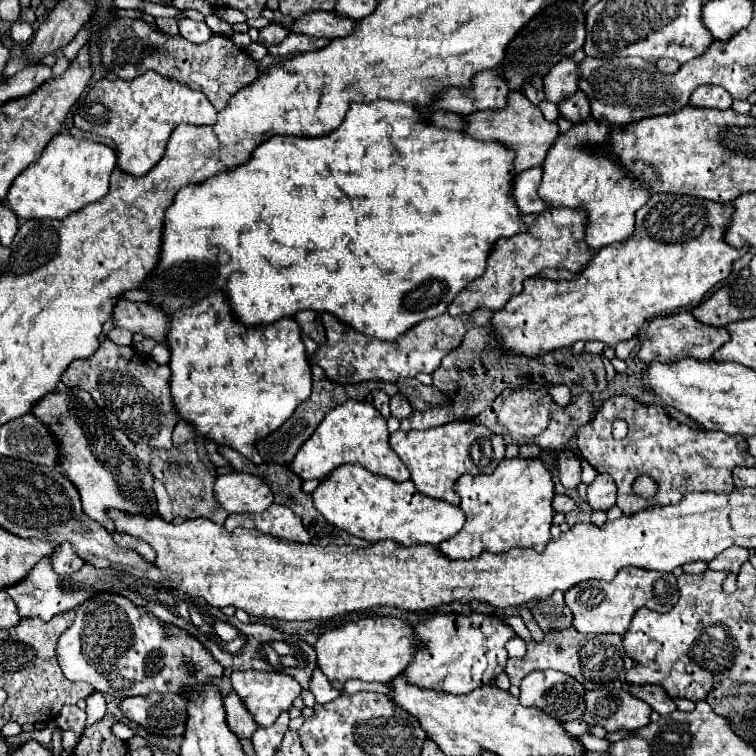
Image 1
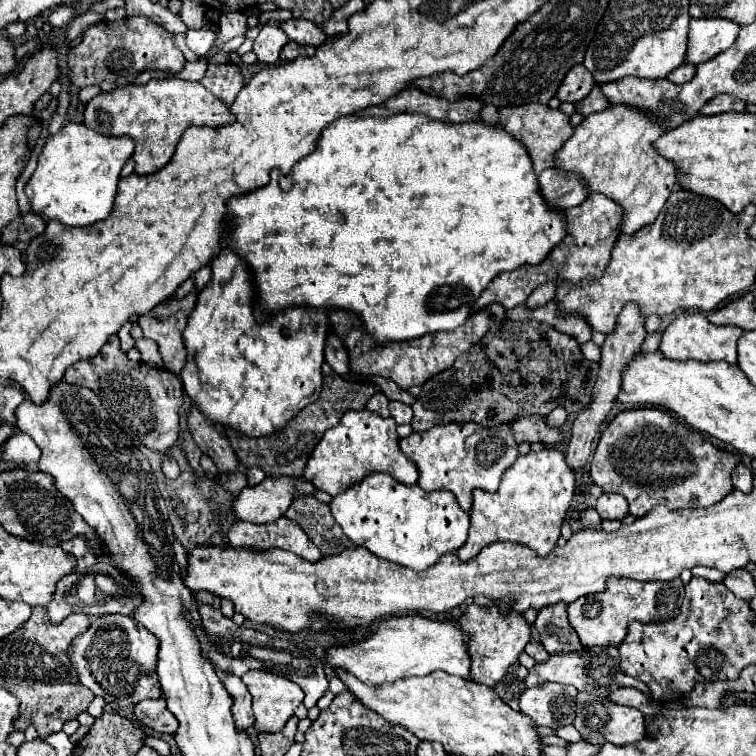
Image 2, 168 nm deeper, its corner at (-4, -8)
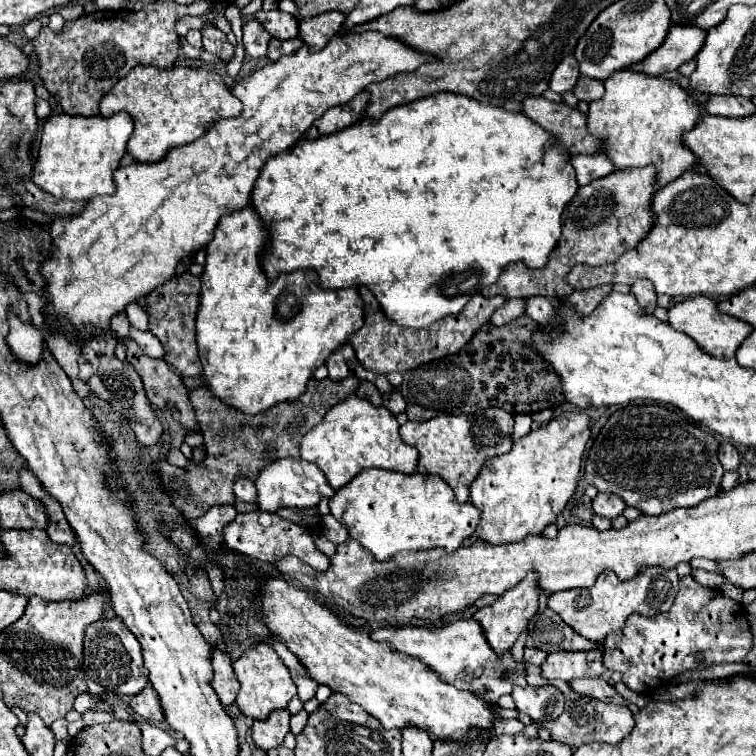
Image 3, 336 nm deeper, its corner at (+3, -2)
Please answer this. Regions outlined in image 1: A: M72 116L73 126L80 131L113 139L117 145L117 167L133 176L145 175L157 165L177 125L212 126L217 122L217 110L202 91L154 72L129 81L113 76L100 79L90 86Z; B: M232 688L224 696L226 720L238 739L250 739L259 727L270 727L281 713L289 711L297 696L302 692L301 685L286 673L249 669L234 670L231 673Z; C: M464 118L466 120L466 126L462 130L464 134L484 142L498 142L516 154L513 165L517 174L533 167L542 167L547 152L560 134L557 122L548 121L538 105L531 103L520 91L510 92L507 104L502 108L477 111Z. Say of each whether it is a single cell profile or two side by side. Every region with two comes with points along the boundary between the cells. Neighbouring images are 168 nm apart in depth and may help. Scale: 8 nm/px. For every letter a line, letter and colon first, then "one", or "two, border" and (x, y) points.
A: one
B: two, border (232, 687), (246, 707), (259, 726)
C: one

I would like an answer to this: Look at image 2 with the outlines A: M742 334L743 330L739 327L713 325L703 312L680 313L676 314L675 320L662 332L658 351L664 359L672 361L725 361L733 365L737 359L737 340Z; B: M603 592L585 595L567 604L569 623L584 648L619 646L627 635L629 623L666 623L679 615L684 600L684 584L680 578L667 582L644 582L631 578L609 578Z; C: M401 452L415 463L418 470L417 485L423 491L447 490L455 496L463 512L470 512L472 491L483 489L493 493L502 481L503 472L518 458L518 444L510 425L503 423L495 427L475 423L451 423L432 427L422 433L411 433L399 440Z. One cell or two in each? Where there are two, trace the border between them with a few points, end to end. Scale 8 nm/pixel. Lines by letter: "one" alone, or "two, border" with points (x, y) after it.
A: one
B: one
C: one

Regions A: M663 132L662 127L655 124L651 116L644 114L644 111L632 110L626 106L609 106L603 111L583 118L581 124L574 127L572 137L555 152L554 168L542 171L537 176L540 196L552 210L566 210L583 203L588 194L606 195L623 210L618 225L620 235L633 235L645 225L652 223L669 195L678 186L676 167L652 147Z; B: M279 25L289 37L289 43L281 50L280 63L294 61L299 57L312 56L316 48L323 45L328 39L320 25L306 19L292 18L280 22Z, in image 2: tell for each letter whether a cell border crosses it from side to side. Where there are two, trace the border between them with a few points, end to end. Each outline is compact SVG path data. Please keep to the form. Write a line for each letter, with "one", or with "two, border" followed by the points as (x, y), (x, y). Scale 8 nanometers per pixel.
A: two, border (553, 169), (560, 173), (571, 173), (576, 176), (588, 193)
B: two, border (289, 40), (300, 44), (312, 45), (315, 48)

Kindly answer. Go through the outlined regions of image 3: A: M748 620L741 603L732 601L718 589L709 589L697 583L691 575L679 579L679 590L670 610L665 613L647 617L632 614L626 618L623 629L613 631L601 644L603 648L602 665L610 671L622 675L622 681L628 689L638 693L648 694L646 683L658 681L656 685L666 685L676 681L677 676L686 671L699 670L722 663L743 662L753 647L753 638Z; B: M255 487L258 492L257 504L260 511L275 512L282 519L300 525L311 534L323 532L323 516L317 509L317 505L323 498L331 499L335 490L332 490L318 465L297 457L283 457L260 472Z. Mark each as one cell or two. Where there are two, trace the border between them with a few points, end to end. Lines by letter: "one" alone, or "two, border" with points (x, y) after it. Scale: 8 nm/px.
A: one
B: two, border (316, 506), (304, 508), (281, 506), (275, 512)

